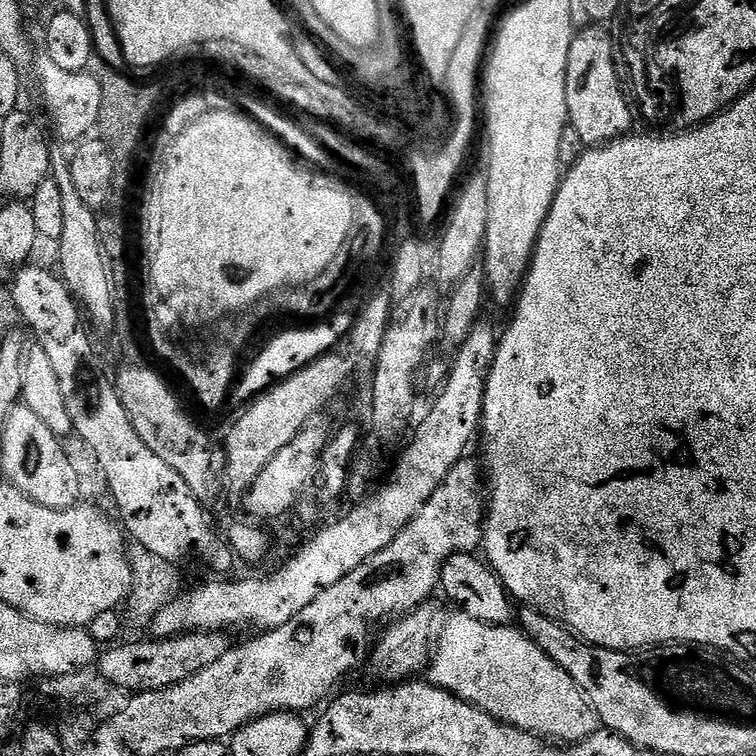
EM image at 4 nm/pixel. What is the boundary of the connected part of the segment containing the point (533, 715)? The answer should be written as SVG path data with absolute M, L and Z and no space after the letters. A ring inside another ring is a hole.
M463 610L457 612L457 616L445 618L440 641L437 644L435 641L434 655L426 672L431 683L448 692L452 688L484 688L480 696L472 696L472 704L481 708L483 712L490 713L500 723L508 724L511 728L520 728L531 736L547 738L549 741L579 742L597 732L601 722L583 689L576 684L566 669L556 665L538 645L528 640L522 631L512 626L493 626L475 620Z

